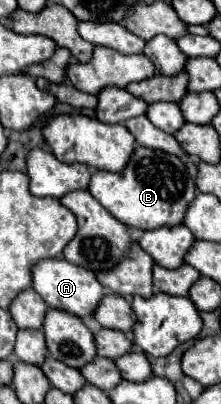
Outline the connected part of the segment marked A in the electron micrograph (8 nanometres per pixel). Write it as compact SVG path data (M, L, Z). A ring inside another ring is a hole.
M42 259L42 263L36 263L32 267L32 279L34 279L34 289L36 293L42 295L42 299L48 303L52 309L68 311L72 315L82 317L92 317L96 307L106 295L106 287L96 279L96 273L82 269L80 265L68 263L66 259Z

